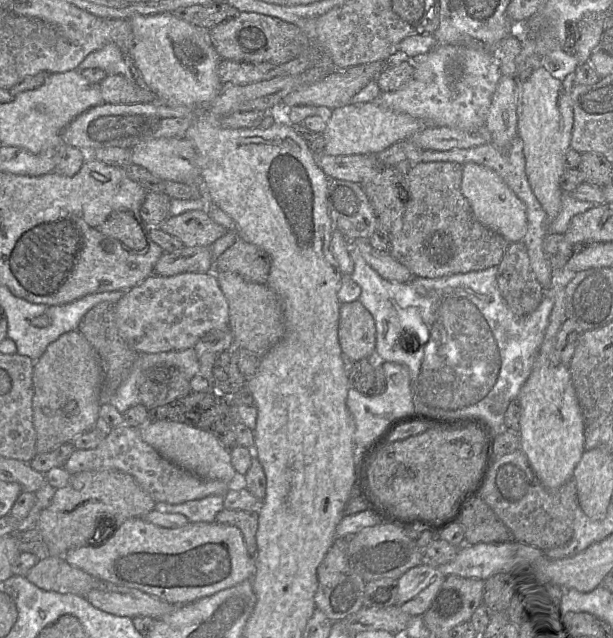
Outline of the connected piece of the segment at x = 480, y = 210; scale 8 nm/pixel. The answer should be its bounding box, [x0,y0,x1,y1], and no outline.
[461,163,527,243]

